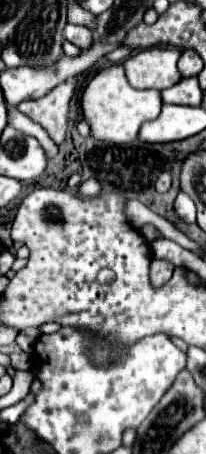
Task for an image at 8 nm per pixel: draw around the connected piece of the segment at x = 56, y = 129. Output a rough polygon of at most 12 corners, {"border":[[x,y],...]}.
{"border":[[76,81],[16,107],[42,125],[56,145],[68,133]]}

